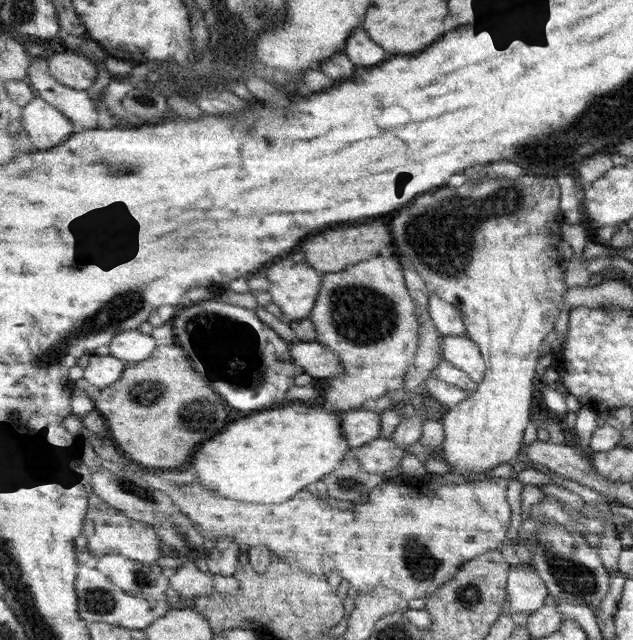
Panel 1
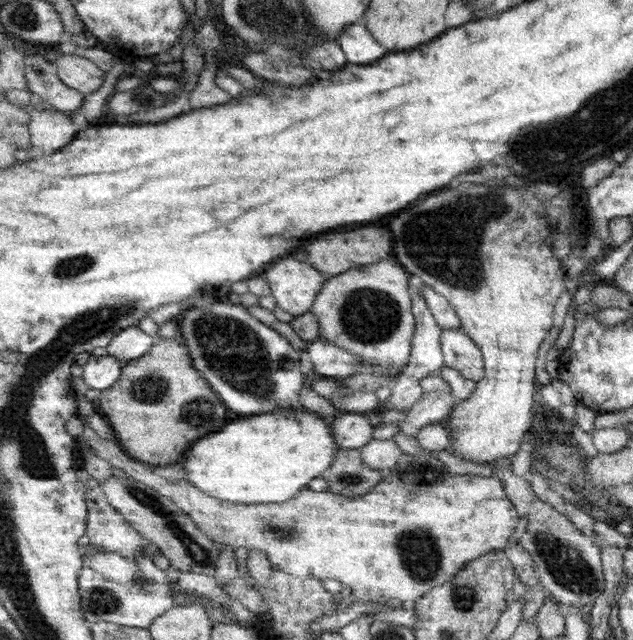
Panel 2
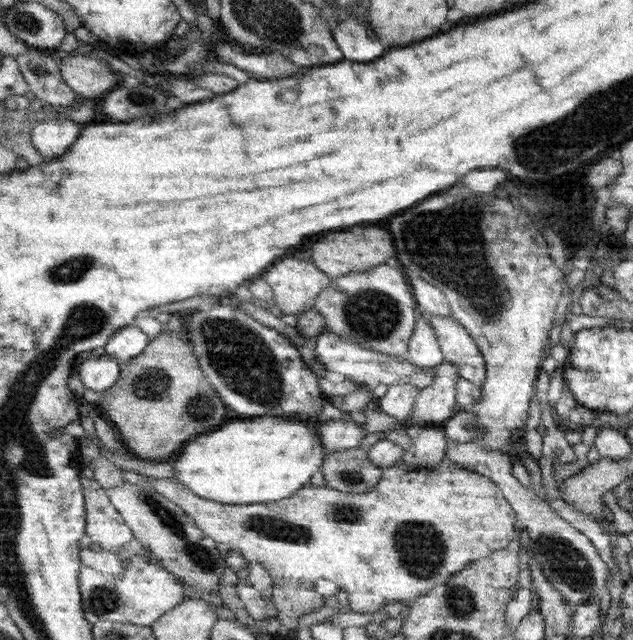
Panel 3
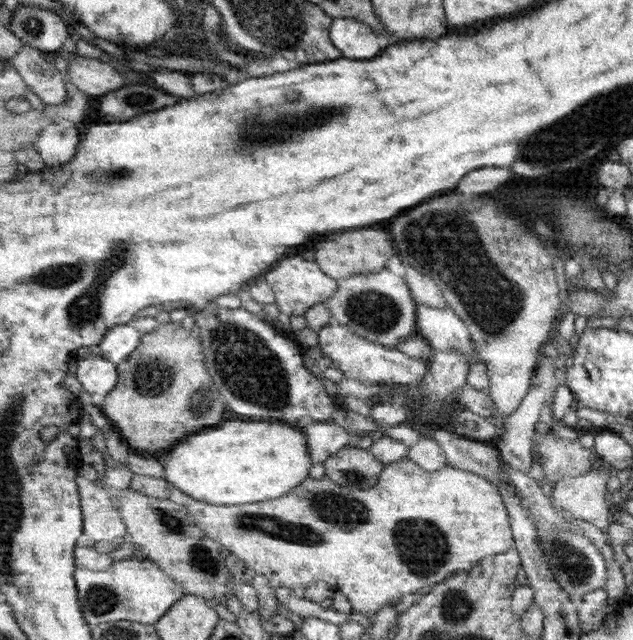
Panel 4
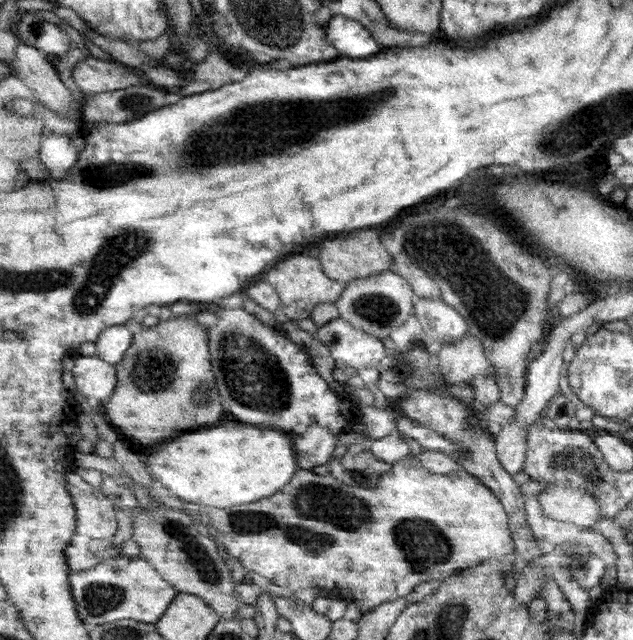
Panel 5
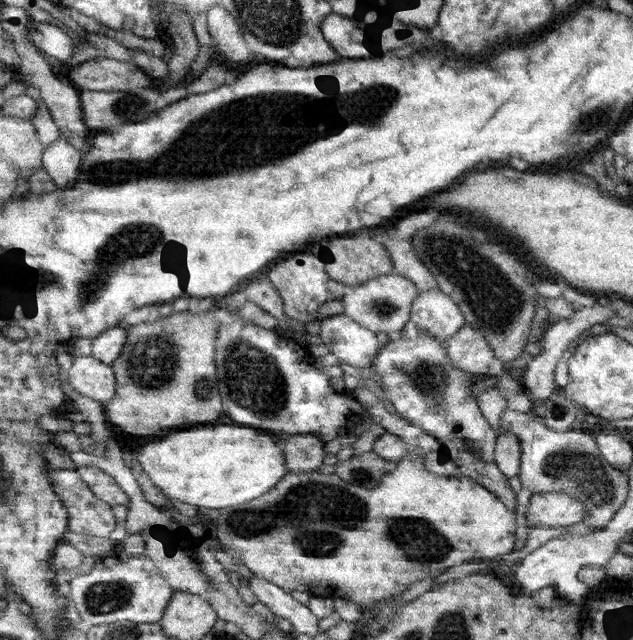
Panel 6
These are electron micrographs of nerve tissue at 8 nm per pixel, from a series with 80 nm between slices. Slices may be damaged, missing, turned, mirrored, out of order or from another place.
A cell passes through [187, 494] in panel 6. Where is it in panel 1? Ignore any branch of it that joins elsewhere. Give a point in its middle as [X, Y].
[268, 458]

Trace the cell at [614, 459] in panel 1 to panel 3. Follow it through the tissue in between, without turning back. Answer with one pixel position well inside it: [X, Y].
[585, 491]

